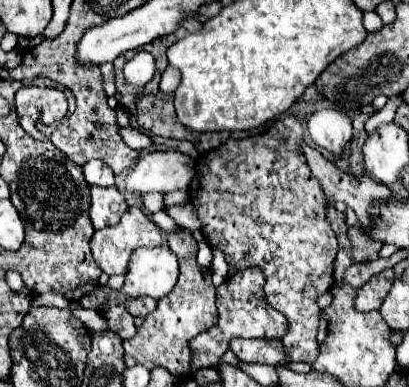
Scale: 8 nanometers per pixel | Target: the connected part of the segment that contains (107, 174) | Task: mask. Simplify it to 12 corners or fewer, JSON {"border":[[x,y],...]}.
{"border":[[88,161],[84,181],[90,187],[112,187],[114,173],[102,161]]}

